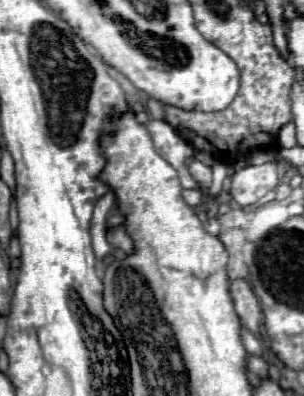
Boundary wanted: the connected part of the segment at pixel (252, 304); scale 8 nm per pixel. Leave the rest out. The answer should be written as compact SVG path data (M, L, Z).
M232 280L230 284L230 292L232 292L232 298L234 298L234 306L236 306L236 312L242 320L242 324L258 334L258 328L260 328L260 322L262 322L262 308L260 308L260 302L256 300L248 280Z

